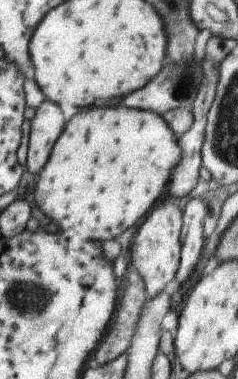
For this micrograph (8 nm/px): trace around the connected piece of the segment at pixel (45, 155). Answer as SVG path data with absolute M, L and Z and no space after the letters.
M52 100L45 102L35 110L31 120L28 142L27 169L34 175L40 174L49 162L54 146L63 134L67 124L64 110Z

